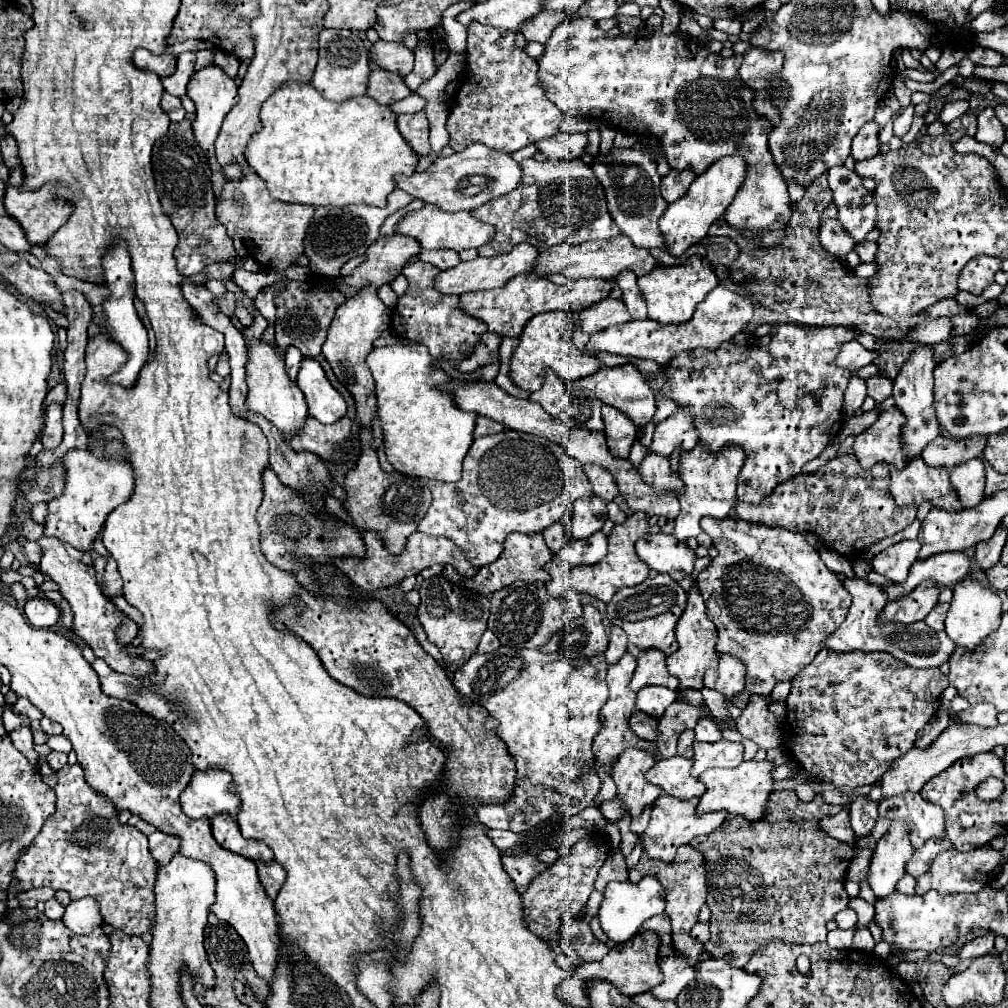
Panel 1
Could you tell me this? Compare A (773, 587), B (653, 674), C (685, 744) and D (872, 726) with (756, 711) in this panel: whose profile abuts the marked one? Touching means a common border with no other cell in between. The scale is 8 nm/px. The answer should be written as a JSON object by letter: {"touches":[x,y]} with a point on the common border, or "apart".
{"A":{"touches":[760,694]},"B":"apart","C":"apart","D":{"touches":[782,731]}}

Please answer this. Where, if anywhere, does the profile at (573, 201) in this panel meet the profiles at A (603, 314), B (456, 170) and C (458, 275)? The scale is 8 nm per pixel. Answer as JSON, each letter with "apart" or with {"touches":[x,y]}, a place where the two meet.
{"A":"apart","B":{"touches":[503,194]},"C":{"touches":[511,250]}}

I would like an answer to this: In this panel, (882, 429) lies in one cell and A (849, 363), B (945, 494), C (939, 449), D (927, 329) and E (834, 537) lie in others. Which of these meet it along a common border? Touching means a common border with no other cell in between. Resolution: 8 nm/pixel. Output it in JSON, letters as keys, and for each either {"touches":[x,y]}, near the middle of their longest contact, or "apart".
{"A":"apart","B":{"touches":[897,468]},"C":"apart","D":"apart","E":{"touches":[871,466]}}

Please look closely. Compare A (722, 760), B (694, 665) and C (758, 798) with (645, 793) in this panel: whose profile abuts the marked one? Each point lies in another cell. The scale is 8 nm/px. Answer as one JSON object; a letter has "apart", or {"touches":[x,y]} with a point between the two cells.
{"A":"apart","B":"apart","C":"apart"}

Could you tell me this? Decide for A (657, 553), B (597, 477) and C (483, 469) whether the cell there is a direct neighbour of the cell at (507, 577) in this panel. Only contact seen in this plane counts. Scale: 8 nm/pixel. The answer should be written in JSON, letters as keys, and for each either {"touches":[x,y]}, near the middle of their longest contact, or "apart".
{"A":"apart","B":"apart","C":{"touches":[504,543]}}

